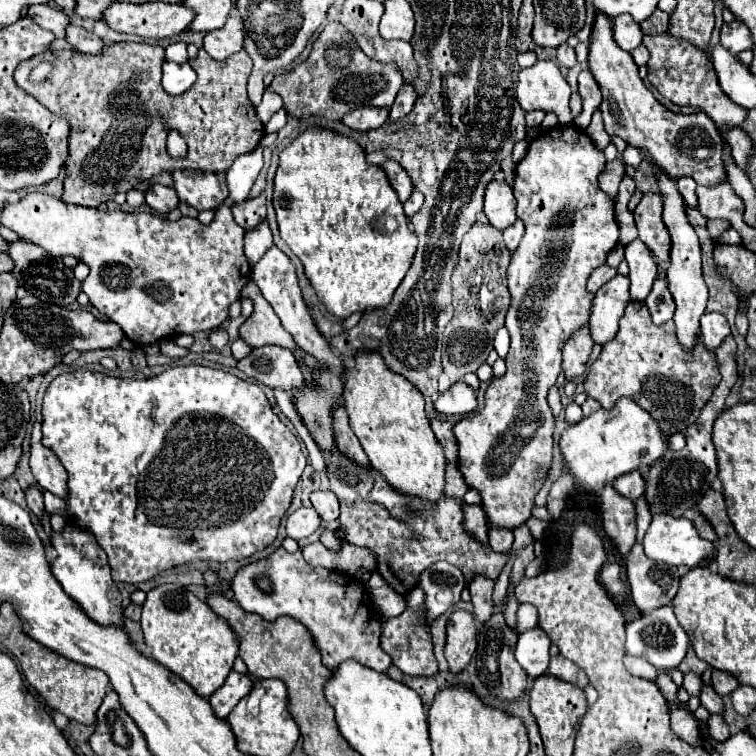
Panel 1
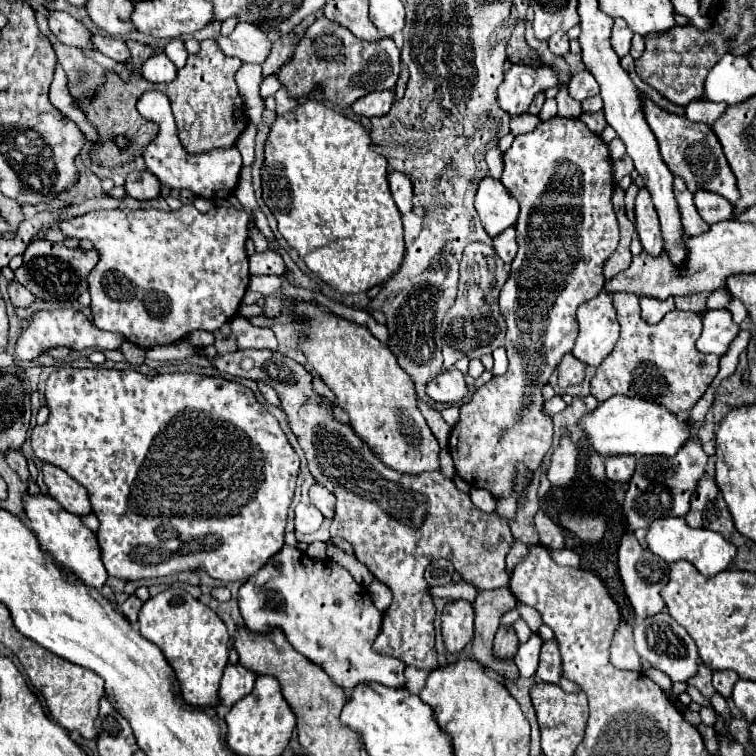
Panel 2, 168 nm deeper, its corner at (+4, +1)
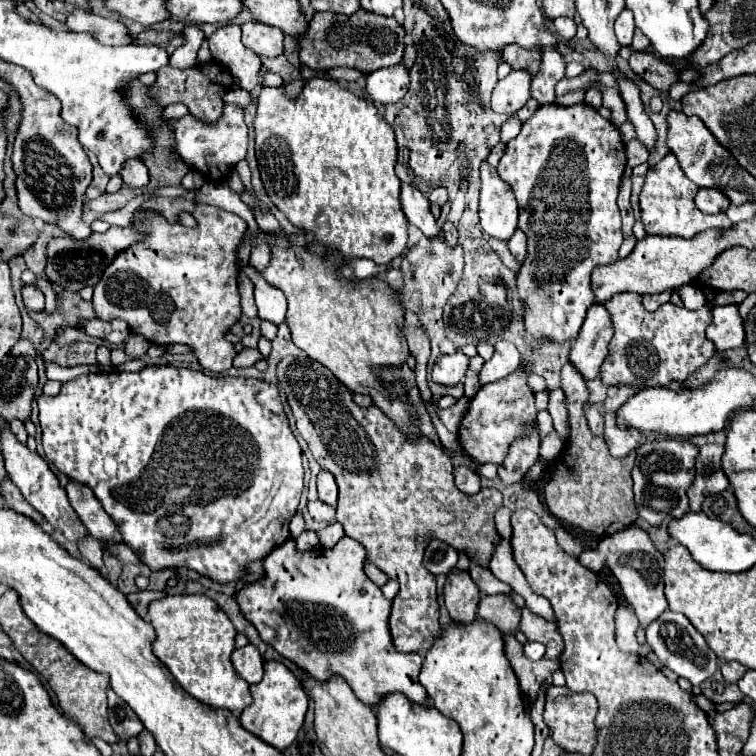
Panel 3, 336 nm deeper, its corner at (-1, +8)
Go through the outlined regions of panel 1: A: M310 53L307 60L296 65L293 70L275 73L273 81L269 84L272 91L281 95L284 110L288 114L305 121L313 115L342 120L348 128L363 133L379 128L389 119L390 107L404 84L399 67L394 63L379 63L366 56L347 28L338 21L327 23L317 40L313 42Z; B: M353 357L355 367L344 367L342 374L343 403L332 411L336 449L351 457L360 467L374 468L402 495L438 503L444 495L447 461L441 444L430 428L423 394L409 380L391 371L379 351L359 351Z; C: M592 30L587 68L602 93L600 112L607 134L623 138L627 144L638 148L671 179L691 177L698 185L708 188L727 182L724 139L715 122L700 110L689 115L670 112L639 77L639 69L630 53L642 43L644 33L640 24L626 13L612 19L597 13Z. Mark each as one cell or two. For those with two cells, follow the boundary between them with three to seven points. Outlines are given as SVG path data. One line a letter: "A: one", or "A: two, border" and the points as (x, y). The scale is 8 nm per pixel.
A: two, border (389, 107), (366, 105), (353, 108), (342, 119)
B: two, border (343, 402), (351, 431), (366, 453), (369, 465)
C: two, border (612, 19), (610, 21), (612, 38), (629, 53)

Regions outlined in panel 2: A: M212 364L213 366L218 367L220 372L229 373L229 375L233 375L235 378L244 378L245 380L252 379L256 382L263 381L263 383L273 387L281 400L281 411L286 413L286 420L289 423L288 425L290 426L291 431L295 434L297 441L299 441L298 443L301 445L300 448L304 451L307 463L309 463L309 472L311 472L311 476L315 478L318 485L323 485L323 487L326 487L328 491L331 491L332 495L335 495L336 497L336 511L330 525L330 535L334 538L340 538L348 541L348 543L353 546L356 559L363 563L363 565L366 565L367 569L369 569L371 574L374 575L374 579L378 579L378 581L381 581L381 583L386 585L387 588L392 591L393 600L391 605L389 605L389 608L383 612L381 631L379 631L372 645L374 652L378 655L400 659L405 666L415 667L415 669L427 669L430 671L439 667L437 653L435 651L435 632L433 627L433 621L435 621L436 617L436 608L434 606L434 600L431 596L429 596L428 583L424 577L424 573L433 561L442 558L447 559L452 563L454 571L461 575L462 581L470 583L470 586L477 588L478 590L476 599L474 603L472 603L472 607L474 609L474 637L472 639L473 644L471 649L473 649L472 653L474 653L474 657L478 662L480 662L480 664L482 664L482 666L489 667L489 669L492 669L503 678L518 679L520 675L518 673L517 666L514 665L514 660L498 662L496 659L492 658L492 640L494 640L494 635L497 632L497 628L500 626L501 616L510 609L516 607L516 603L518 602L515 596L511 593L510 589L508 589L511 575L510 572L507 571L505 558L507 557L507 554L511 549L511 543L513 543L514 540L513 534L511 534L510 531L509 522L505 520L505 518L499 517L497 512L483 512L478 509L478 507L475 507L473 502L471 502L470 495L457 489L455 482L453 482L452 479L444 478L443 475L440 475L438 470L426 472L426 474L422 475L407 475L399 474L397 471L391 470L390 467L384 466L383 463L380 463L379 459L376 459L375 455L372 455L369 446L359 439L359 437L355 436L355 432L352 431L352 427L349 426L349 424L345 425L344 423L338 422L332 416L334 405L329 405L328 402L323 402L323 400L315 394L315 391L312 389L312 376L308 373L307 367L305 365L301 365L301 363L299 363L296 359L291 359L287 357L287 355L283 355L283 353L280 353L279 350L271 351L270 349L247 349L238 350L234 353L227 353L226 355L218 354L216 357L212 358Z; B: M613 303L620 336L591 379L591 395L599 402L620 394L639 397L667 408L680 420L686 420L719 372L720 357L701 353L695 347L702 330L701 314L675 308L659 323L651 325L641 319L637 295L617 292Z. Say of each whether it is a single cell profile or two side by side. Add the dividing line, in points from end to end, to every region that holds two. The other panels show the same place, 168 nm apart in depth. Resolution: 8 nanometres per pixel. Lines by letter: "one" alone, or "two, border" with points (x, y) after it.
A: two, border (507, 588), (492, 589), (478, 590)
B: one

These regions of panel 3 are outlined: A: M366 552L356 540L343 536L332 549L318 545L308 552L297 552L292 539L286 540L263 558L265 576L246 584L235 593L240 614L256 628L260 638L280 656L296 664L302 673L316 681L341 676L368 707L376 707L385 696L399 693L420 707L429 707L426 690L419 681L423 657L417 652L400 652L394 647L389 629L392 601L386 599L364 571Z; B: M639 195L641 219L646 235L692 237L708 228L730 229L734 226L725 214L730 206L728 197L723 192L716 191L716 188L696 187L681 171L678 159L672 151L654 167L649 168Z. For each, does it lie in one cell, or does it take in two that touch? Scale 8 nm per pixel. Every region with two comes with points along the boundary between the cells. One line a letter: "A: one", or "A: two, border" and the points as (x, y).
A: one
B: two, border (699, 189), (693, 198), (693, 203), (699, 209), (708, 214), (724, 213)

